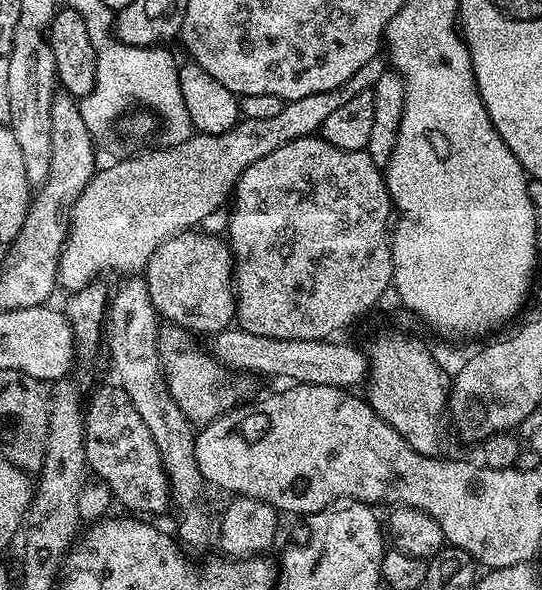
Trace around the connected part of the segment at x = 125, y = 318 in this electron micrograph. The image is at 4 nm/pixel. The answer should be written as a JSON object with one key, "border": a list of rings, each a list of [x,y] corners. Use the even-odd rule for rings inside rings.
{"border":[[[128,276],[121,282],[124,283],[117,290],[111,291],[108,303],[106,350],[108,346],[112,370],[120,377],[120,389],[130,396],[130,404],[134,404],[138,416],[142,416],[142,422],[146,428],[150,428],[150,436],[154,436],[154,444],[162,456],[164,471],[168,473],[171,501],[175,509],[176,506],[180,509],[174,529],[175,537],[185,547],[193,546],[200,550],[211,538],[213,541],[214,522],[208,519],[208,510],[204,507],[206,483],[202,472],[198,472],[198,460],[194,456],[194,426],[170,396],[164,371],[160,368],[158,335],[162,326],[158,321],[154,300],[150,300],[150,288],[146,280],[143,276]]]}

